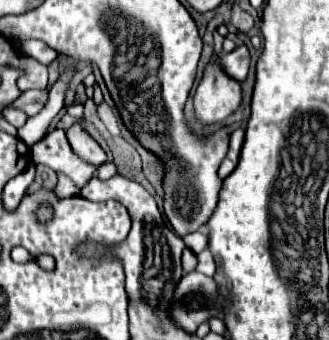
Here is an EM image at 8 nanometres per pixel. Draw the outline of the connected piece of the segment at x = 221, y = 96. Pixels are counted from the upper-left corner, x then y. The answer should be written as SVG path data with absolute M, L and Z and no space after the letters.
M212 55L194 93L194 109L198 121L202 121L204 125L224 123L226 117L240 107L240 99L240 83L234 77L226 75L222 65L218 63L218 55Z

